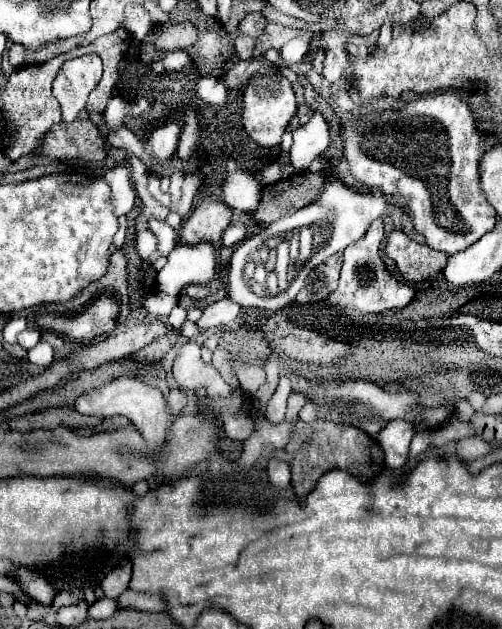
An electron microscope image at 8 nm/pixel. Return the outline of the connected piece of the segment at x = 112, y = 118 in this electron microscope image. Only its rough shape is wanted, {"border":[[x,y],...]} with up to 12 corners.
{"border":[[123,97],[107,103],[105,119],[109,127],[123,123],[129,105]]}

